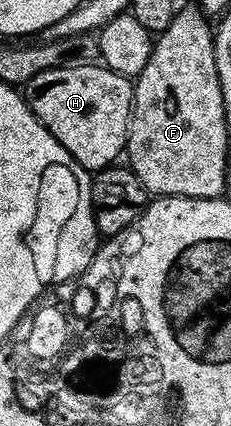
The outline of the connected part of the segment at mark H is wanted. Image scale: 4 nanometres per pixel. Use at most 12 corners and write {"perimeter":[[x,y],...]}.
{"perimeter":[[61,64],[24,100],[81,170],[128,145],[133,83]]}

